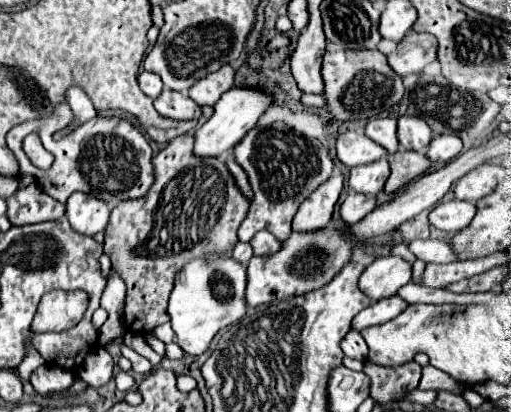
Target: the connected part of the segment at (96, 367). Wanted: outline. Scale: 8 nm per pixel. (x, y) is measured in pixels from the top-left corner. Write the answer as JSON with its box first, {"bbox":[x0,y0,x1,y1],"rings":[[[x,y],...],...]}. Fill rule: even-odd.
{"bbox":[77,347,113,387],"rings":[[[97,347],[87,355],[85,363],[79,367],[77,373],[85,383],[101,387],[113,377],[113,359],[103,347]]]}

